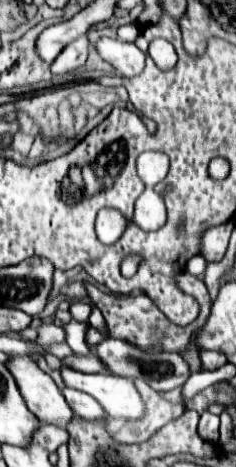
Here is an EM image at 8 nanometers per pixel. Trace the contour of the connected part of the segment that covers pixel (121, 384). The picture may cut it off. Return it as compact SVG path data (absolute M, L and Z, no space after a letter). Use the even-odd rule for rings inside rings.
M69 366L61 368L61 378L65 386L91 394L111 418L137 420L143 416L145 406L129 378L113 374L85 374Z

